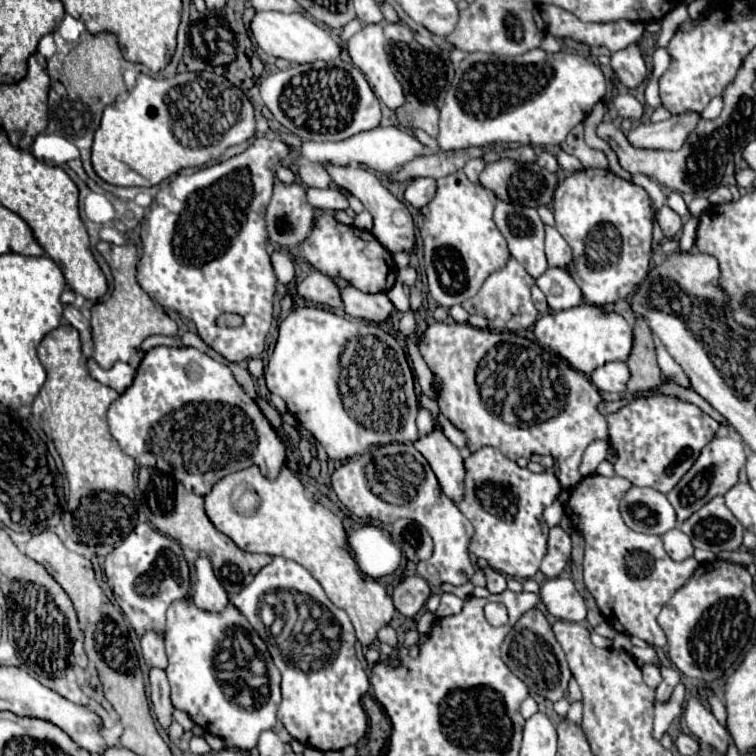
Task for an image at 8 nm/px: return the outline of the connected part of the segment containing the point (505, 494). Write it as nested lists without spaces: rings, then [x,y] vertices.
[[[491,446],[467,456],[465,468],[465,498],[459,510],[475,526],[469,552],[477,558],[485,558],[499,574],[521,580],[533,578],[547,552],[549,528],[543,522],[543,510],[551,506],[561,492],[557,476],[551,472],[533,474],[527,468],[519,468]]]

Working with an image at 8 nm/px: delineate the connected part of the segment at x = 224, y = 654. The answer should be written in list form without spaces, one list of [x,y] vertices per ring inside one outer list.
[[[187,600],[171,604],[165,648],[173,706],[187,712],[205,732],[219,736],[227,746],[251,750],[257,746],[261,732],[275,728],[281,674],[263,640],[233,604],[217,614],[203,612]]]

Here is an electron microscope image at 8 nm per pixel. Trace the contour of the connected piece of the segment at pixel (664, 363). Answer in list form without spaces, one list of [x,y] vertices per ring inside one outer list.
[[[655,340],[655,342],[657,342],[657,362],[659,362],[659,368],[661,368],[663,376],[669,382],[675,382],[675,384],[679,384],[683,388],[691,388],[691,382],[689,382],[687,374],[681,370],[681,366],[669,356],[669,352],[665,350],[663,344],[659,344],[659,340]]]

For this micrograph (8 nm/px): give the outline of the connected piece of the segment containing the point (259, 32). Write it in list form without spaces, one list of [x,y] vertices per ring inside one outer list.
[[[257,12],[251,22],[251,32],[261,46],[261,50],[275,58],[285,58],[295,64],[309,64],[317,60],[335,60],[341,54],[341,46],[337,38],[317,26],[311,18],[301,14],[281,14],[281,12]]]

